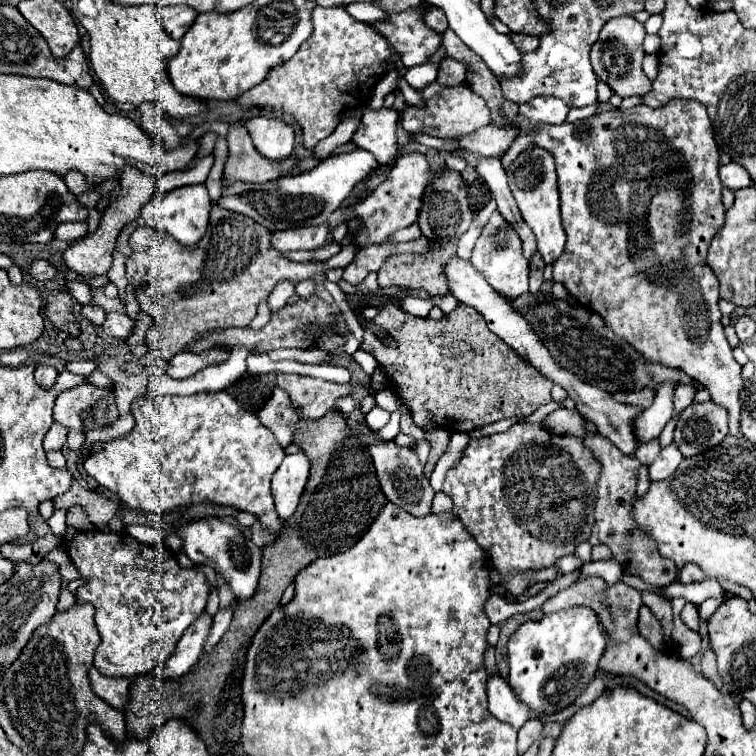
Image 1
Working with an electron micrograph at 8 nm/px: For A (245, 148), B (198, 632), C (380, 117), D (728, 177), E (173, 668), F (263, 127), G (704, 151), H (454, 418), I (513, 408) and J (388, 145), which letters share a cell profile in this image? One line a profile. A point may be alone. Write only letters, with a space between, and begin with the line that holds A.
A
B E
C J
D
F
G
H I

